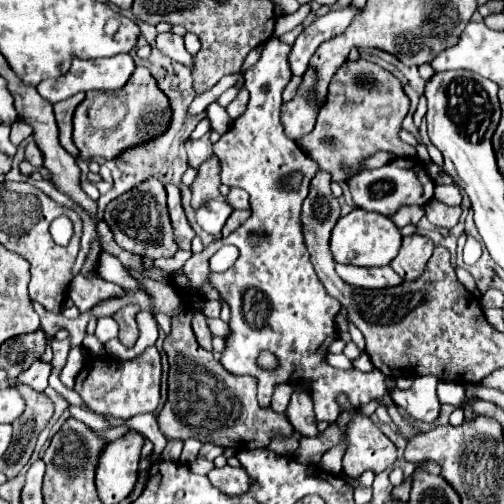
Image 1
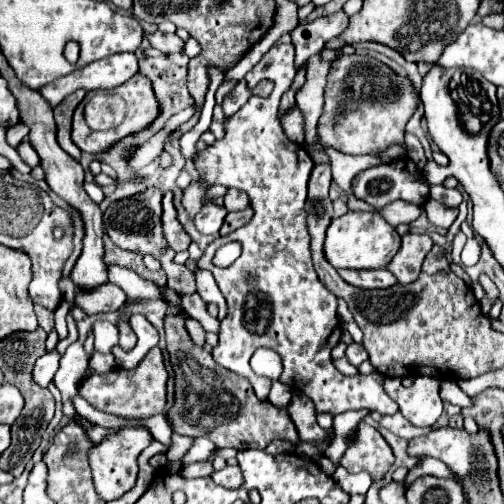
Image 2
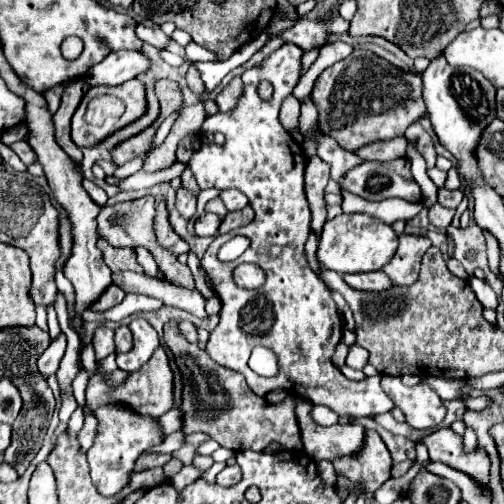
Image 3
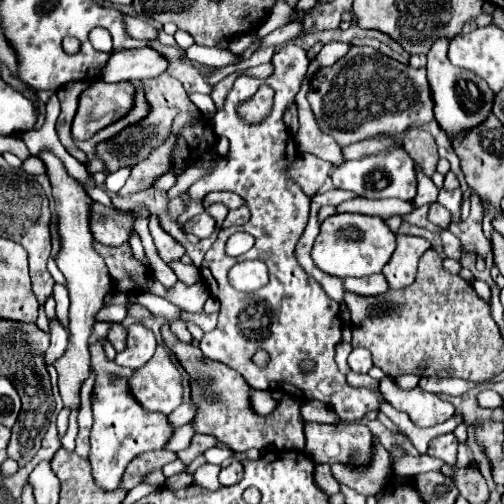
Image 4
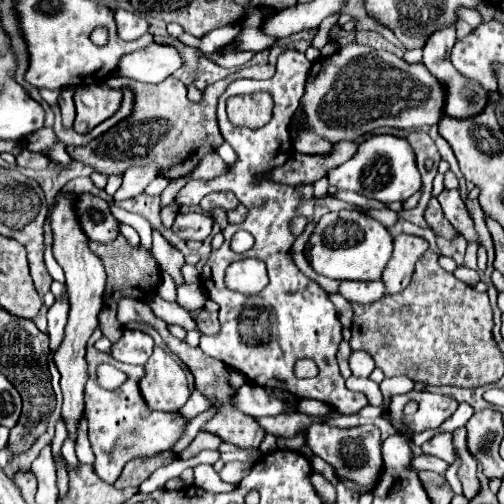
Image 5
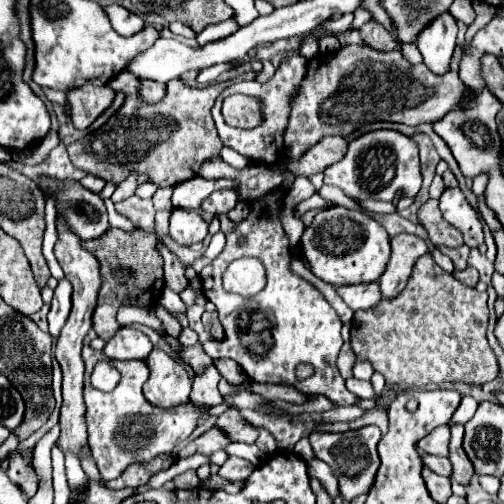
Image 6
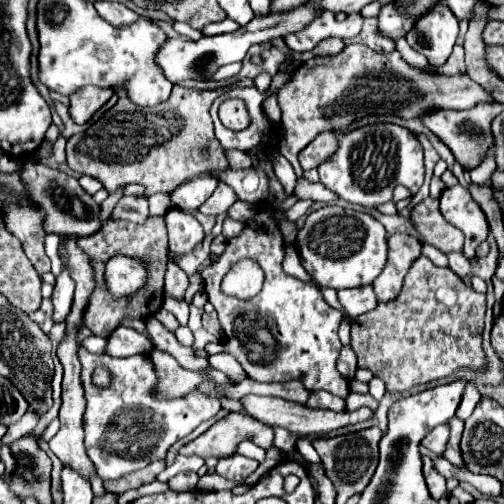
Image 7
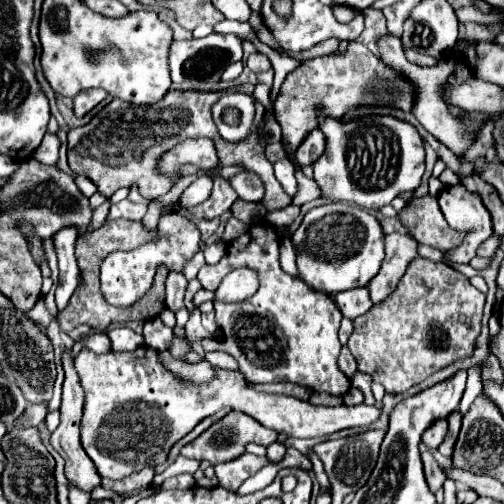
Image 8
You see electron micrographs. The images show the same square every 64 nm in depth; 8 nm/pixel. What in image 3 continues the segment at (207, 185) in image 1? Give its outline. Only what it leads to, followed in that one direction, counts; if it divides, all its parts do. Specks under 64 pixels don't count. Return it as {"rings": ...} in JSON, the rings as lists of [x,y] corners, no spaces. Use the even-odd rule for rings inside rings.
{"rings":[[[180,188],[176,194],[176,208],[182,216],[194,216],[196,214],[196,196]]]}

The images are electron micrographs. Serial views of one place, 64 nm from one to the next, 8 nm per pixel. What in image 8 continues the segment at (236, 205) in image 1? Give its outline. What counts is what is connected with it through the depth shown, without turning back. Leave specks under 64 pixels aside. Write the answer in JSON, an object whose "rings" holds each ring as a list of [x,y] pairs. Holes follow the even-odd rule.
{"rings":[[[214,174],[212,176],[212,182],[214,182],[214,188],[212,188],[212,194],[198,206],[192,206],[188,208],[188,212],[196,218],[204,218],[204,220],[212,220],[212,218],[218,218],[222,216],[224,212],[230,210],[232,202],[238,198],[234,188],[230,186],[230,182],[220,176],[220,174]]]}

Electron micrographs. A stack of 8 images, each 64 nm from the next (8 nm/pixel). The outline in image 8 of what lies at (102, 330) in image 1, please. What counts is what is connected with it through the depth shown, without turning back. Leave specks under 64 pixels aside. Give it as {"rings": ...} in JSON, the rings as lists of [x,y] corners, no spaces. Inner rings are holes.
{"rings":[[[140,346],[134,352],[106,354],[94,354],[90,348],[82,348],[74,366],[86,392],[80,424],[82,446],[96,464],[98,474],[110,480],[122,480],[146,466],[164,464],[174,442],[184,438],[202,418],[224,406],[246,412],[266,428],[292,438],[326,438],[344,428],[370,426],[382,414],[382,410],[368,404],[330,408],[314,406],[294,396],[258,392],[240,372],[218,367],[214,367],[216,376],[210,382],[194,384],[164,368],[158,352],[150,346]]]}

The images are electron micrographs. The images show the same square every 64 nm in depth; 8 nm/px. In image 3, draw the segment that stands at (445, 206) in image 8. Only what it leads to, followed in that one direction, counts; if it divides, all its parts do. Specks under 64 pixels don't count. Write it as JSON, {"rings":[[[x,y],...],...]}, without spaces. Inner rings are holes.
{"rings":[[[440,188],[438,190],[438,202],[446,208],[456,208],[462,200],[462,190],[446,190],[446,188]]]}

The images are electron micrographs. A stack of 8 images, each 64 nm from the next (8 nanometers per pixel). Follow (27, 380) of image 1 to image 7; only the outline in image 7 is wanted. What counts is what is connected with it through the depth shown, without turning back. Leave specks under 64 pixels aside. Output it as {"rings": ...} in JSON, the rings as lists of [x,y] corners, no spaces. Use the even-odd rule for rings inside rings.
{"rings":[[[62,266],[62,272],[56,278],[56,286],[54,286],[54,294],[52,294],[52,302],[54,302],[54,322],[64,322],[70,306],[72,306],[72,298],[74,298],[74,280],[70,276],[70,270],[66,266]]]}

